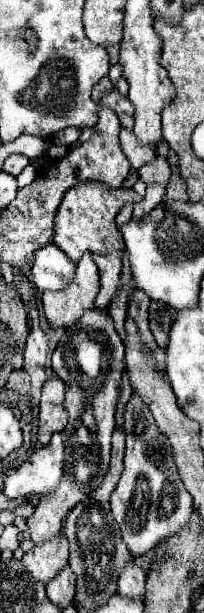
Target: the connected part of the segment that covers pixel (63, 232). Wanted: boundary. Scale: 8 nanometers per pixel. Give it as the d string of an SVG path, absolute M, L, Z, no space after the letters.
M80 181L78 185L70 187L64 193L64 199L58 207L54 219L54 239L52 243L58 245L68 258L77 263L86 251L94 255L94 261L100 269L100 293L94 301L98 309L108 309L110 301L114 299L120 287L120 271L122 271L122 253L124 243L122 235L116 227L116 215L126 203L136 203L140 195L134 189L110 189L106 183L100 181Z

